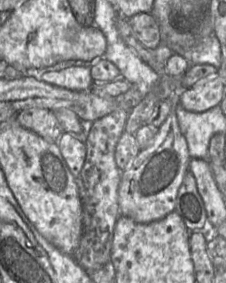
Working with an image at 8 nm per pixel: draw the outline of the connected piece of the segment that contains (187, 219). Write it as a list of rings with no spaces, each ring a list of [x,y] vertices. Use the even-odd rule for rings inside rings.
[[[190,171],[186,173],[178,190],[174,211],[182,218],[190,232],[203,230],[208,225],[205,206]]]

